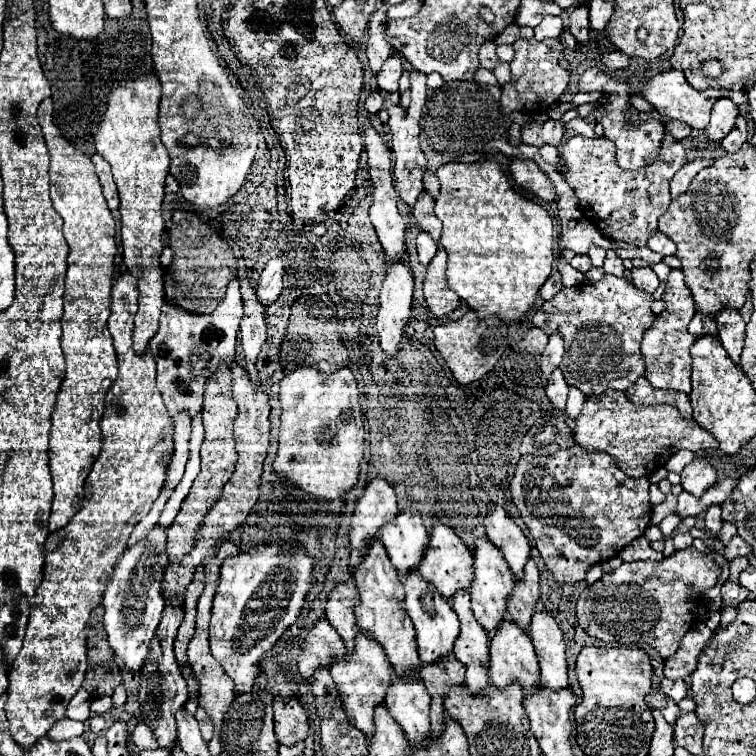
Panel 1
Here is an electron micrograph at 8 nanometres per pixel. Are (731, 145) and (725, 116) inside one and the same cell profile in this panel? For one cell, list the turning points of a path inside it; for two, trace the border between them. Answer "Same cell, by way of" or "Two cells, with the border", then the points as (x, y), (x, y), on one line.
Two cells, with the border (720, 141), (731, 132), (736, 124), (737, 116), (740, 115)

